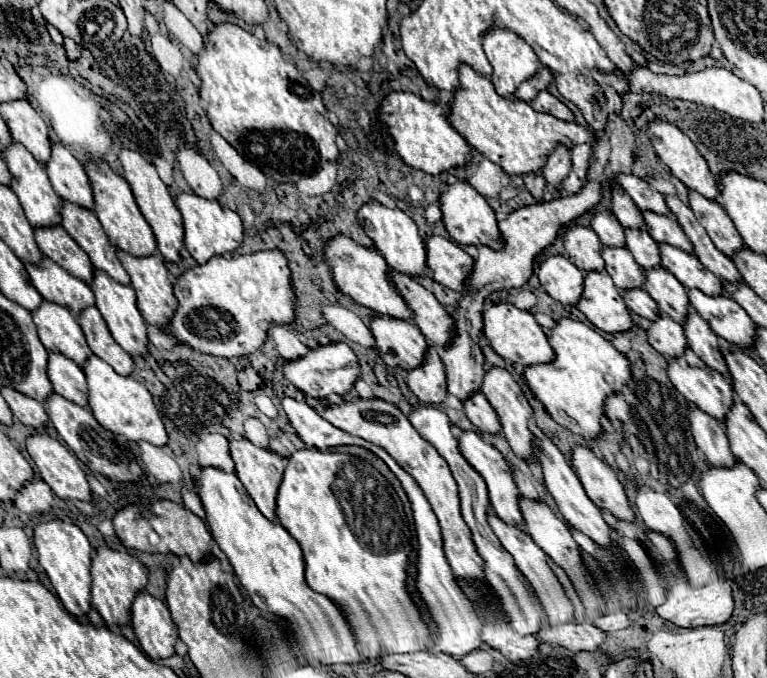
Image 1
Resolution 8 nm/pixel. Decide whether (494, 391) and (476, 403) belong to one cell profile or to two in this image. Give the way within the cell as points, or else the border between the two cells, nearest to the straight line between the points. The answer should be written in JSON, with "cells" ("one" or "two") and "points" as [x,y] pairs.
{"cells":"two","points":[[480,391],[485,395],[495,413],[497,413],[499,423],[501,424],[500,433]]}

